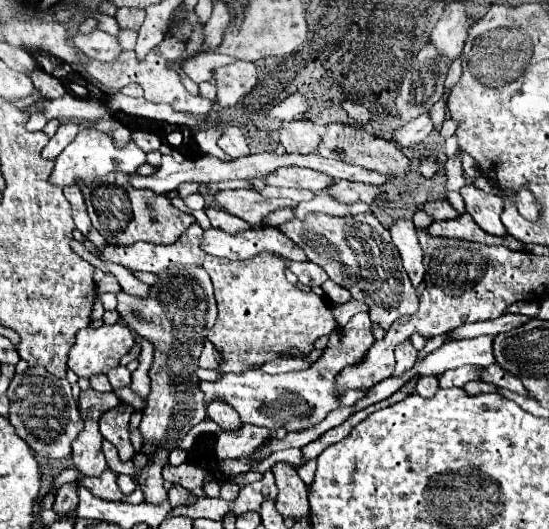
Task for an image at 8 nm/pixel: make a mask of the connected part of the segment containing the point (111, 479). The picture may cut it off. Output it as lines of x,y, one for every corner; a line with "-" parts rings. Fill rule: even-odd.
109,468
105,470
105,474
101,476
83,476
81,478
81,484
97,498
103,498
103,500
123,500
125,496
121,494
119,486
117,486
117,474
113,474

